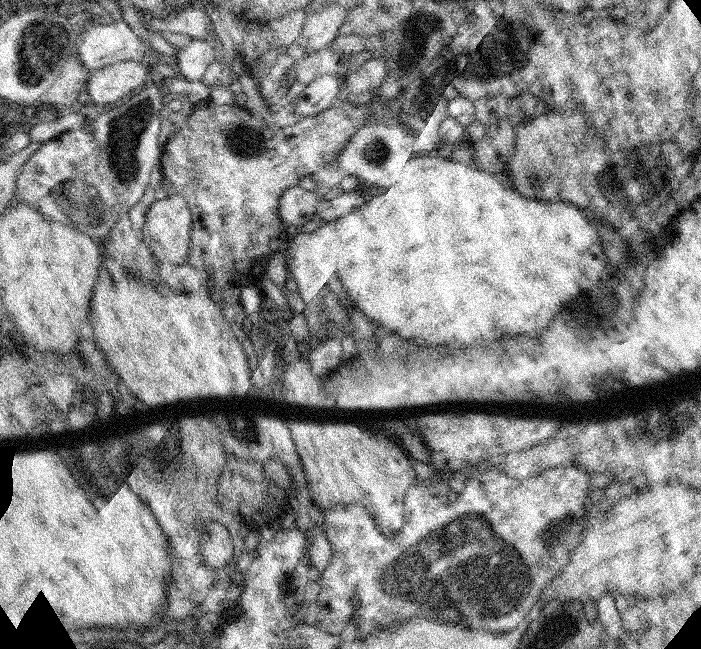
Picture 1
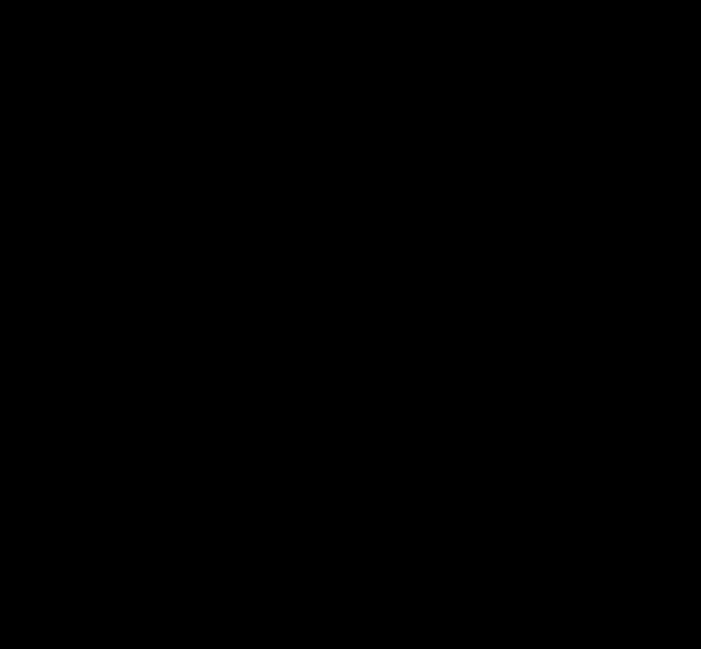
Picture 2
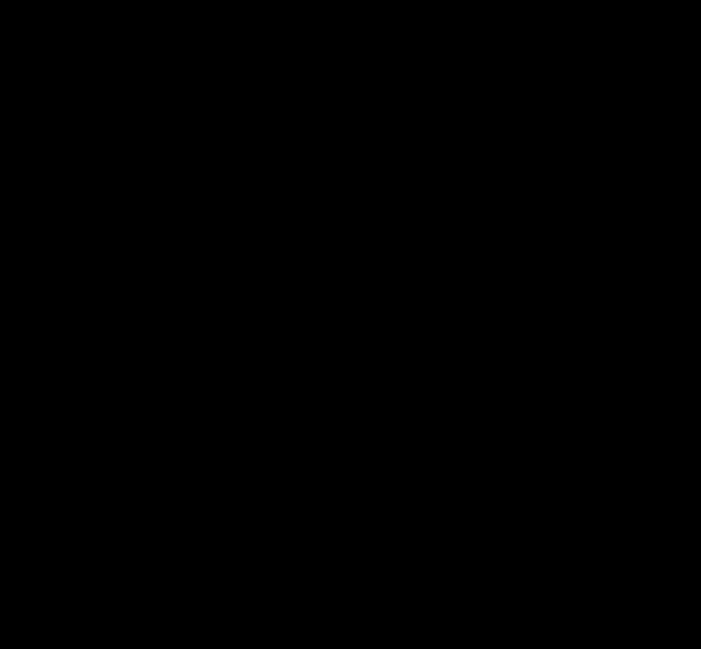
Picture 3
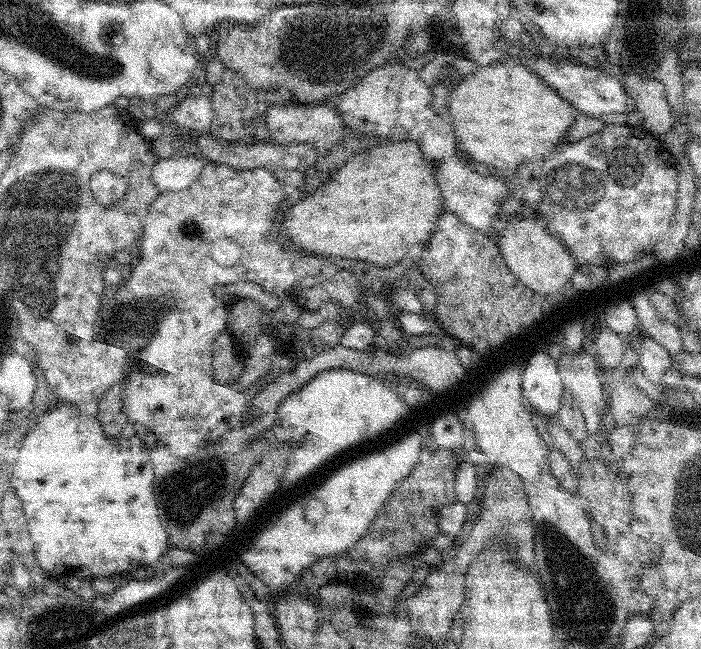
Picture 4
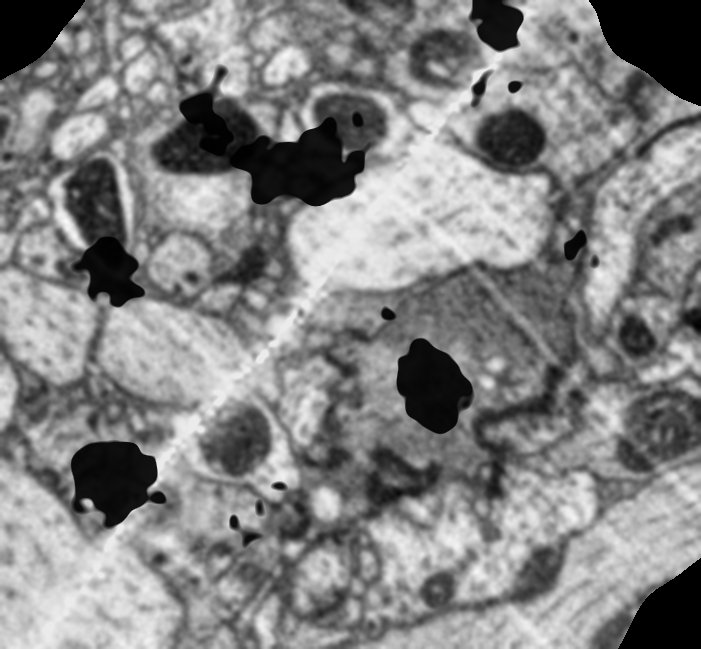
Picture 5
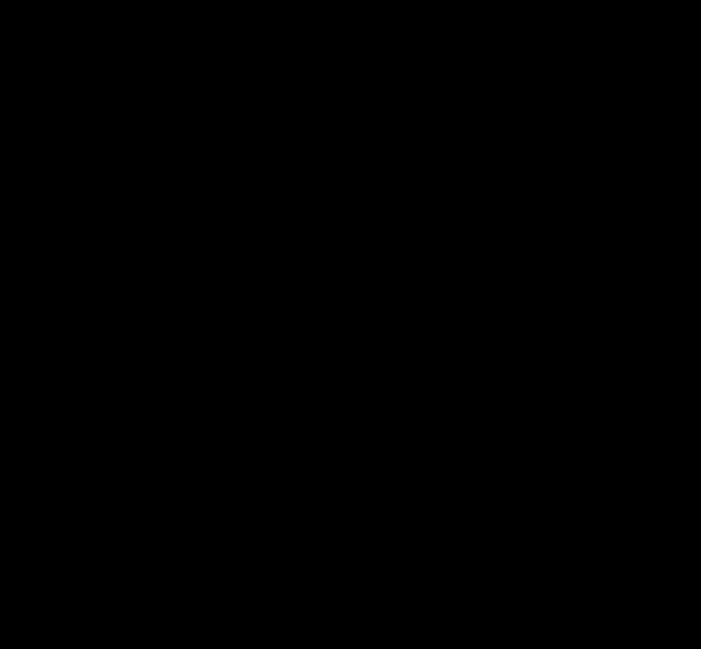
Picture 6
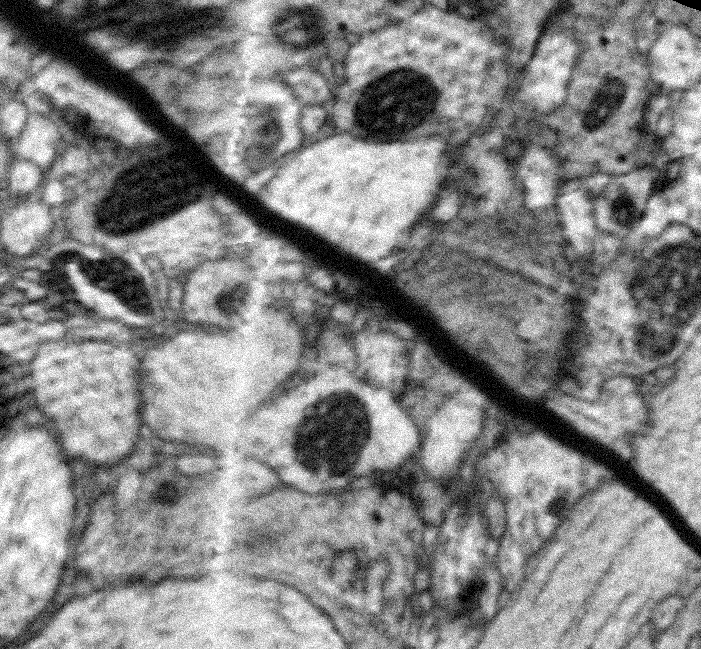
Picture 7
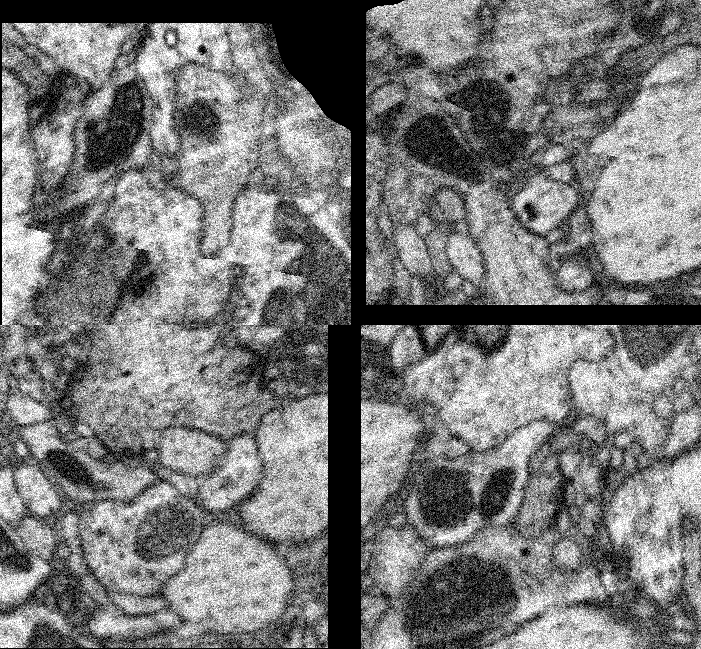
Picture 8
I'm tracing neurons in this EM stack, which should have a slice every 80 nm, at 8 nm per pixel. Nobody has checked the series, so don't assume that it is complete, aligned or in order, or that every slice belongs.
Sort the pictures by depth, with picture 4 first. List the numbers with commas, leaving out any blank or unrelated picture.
4, 8, 1, 5, 7

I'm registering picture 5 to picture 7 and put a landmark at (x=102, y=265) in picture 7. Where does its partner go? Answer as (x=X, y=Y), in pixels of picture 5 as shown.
(x=96, y=192)

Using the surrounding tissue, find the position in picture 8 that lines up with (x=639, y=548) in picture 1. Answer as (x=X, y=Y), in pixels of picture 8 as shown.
(x=314, y=144)

